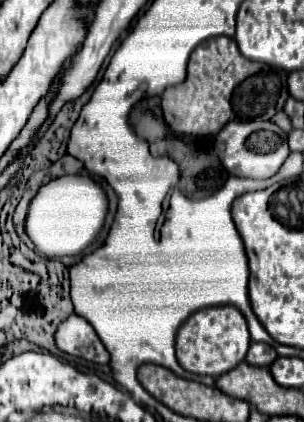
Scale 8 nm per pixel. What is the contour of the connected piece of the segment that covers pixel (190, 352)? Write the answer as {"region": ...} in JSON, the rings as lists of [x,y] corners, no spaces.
{"region":[[[214,306],[194,312],[176,334],[176,358],[178,364],[192,374],[208,374],[218,378],[232,370],[246,358],[250,348],[250,334],[242,312],[234,306]]]}

